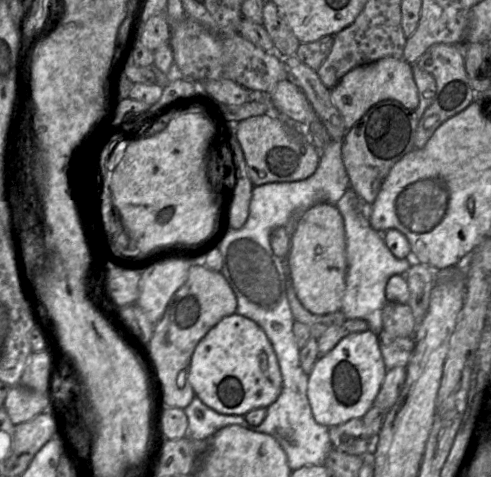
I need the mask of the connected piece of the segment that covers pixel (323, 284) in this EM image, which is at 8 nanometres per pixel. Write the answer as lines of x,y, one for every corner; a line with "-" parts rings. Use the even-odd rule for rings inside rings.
319,203
302,214
290,240
286,265
290,283
307,311
326,315
341,309
348,265
344,220
335,205

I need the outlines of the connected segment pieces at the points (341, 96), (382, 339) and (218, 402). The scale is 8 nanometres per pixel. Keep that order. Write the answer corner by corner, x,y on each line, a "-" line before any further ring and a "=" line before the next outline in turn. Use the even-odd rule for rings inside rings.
385,57
369,64
361,65
347,72
330,89
333,105
341,114
344,125
349,130
375,103
383,100
395,100
409,110
418,106
417,87
411,64
403,58
=
385,330
378,335
379,347
387,370
407,366
415,341
413,337
393,336
=
236,313
222,318
197,344
189,365
189,382
195,396
225,415
245,416
254,409
268,408
282,390
282,375
271,342
257,323

